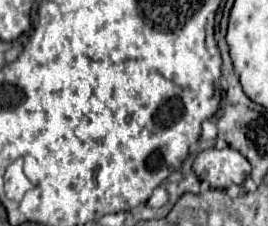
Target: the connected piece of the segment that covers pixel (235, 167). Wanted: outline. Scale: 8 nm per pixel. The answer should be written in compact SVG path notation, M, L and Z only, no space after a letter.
M232 147L206 149L192 165L200 181L208 181L212 189L228 189L230 185L242 185L250 175L250 163Z

